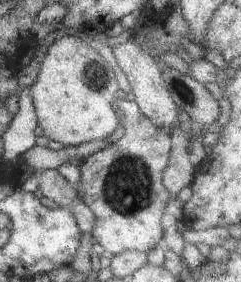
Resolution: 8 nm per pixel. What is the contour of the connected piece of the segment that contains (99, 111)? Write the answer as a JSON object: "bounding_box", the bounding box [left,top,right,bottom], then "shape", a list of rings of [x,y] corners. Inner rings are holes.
{"bounding_box":[30,36,121,148],"shape":[[[63,36],[47,47],[37,80],[30,88],[38,126],[43,129],[45,137],[63,143],[65,148],[106,139],[121,124],[121,116],[115,107],[119,89],[116,76],[105,57],[78,37]]]}

